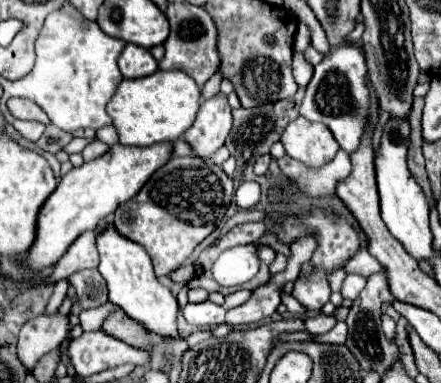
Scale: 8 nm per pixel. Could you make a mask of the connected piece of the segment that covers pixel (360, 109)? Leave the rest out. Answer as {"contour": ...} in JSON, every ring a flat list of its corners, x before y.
{"contour":[[358,44,334,46,324,60,314,68,314,76,306,86,306,96,300,114,310,122,322,122,330,128,340,148,348,154,358,150,362,132,368,128,370,116,370,90,366,86,366,60]]}

